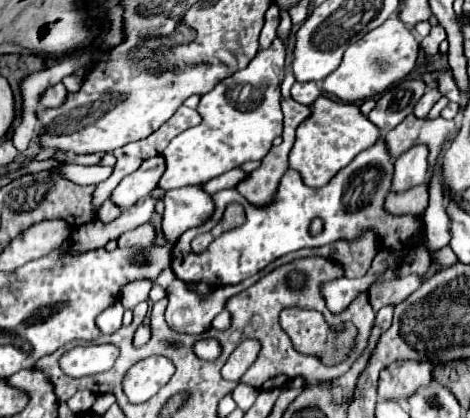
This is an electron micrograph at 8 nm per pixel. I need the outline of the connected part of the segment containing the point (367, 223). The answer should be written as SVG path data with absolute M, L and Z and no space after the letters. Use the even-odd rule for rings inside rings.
M379 139L375 145L369 149L361 151L347 167L343 167L325 187L321 189L311 189L303 183L301 175L295 169L287 169L285 175L281 177L279 189L273 197L273 201L265 207L257 207L249 201L245 201L235 189L225 189L213 195L213 217L215 221L219 215L223 215L227 203L241 203L245 207L245 223L237 229L231 229L227 233L221 233L203 253L195 253L191 249L191 239L197 235L197 227L185 231L177 243L173 245L173 259L171 259L171 269L173 273L185 281L185 283L207 283L213 287L223 287L223 285L235 285L241 283L243 279L255 275L275 259L299 251L299 249L313 249L313 247L323 247L331 245L335 241L355 241L367 231L373 231L379 249L385 249L389 253L395 253L395 265L383 271L377 281L391 281L397 279L399 269L403 267L407 255L413 251L417 245L417 235L423 233L425 225L423 219L417 215L393 215L387 213L383 207L385 195L391 193L391 183L393 183L393 157L387 151L387 143ZM313 217L321 217L325 221L325 231L319 233L317 237L309 235L309 221ZM391 241L397 241L399 251L391 251Z

